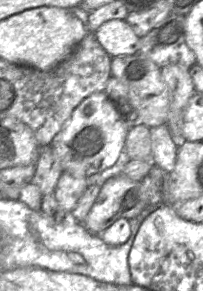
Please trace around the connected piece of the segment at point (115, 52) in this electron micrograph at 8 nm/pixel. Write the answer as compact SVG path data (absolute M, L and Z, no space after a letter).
M125 19L108 20L94 33L111 57L133 55L139 52L140 38Z

